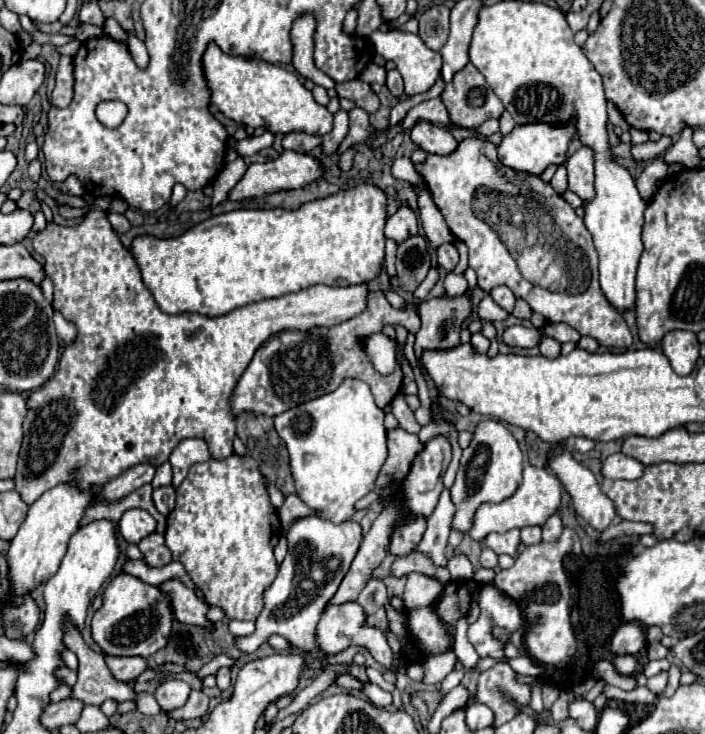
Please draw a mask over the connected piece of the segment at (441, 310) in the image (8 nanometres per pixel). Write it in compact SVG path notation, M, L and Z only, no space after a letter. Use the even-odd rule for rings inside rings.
M461 295L461 297L441 297L441 299L431 299L425 303L419 303L419 315L421 315L421 329L415 333L415 357L419 359L421 365L421 355L423 351L441 351L441 349L453 349L459 345L459 331L461 323L465 317L471 313L471 297Z

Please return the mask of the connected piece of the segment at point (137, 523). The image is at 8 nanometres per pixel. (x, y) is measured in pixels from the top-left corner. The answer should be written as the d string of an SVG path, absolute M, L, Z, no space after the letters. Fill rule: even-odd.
M127 509L119 519L117 529L127 543L139 543L153 533L153 517L145 509Z

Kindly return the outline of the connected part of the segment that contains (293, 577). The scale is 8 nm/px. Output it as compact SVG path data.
M309 515L293 521L285 531L285 539L289 543L289 551L279 565L277 579L265 593L265 607L257 617L257 627L263 627L263 631L255 631L247 637L237 637L235 645L241 653L251 655L271 635L281 635L299 651L307 651L309 657L327 661L327 655L315 641L315 629L325 605L329 603L329 597L333 597L333 593L337 591L337 585L343 581L353 557L359 551L363 539L361 525L355 521L335 525L321 517Z

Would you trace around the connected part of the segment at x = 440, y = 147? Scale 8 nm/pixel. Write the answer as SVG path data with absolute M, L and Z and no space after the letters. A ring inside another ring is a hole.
M419 121L413 127L411 139L421 149L425 149L427 153L435 153L435 155L451 155L459 145L459 141L445 127L437 127L427 121Z

